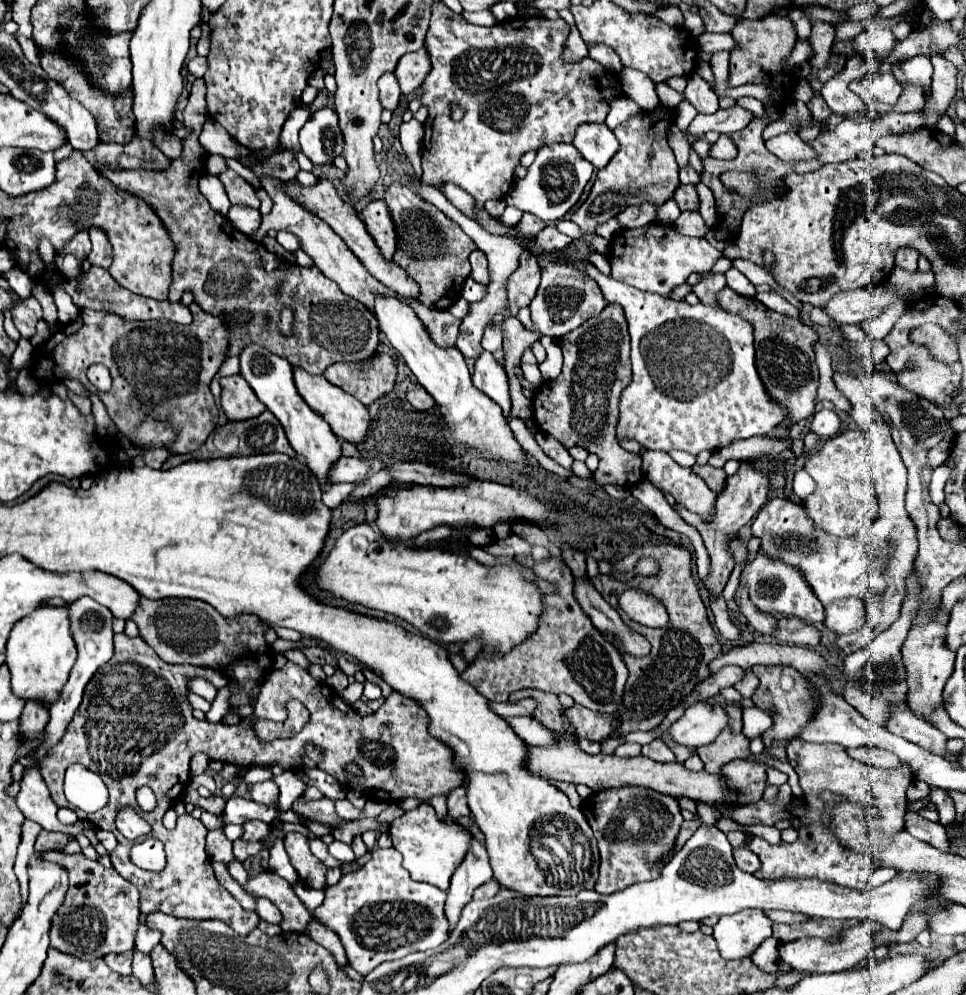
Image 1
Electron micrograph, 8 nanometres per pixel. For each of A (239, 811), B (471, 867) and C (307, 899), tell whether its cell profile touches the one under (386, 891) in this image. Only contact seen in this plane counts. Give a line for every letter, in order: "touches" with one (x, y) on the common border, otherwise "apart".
A: apart
B: touches (444, 913)
C: touches (321, 902)

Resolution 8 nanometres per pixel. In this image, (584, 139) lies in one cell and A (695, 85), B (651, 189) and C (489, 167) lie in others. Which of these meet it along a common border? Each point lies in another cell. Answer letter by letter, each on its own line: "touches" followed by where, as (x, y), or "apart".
A: apart
B: touches (614, 153)
C: touches (583, 124)

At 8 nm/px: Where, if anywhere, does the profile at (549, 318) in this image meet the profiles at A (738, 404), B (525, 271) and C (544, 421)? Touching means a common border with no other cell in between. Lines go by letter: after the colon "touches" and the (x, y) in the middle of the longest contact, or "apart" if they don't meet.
A: touches (592, 280)
B: touches (539, 282)
C: touches (583, 323)

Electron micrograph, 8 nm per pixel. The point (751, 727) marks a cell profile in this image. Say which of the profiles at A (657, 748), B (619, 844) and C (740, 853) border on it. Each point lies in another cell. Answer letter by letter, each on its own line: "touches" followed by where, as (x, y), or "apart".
A: apart
B: apart
C: apart

